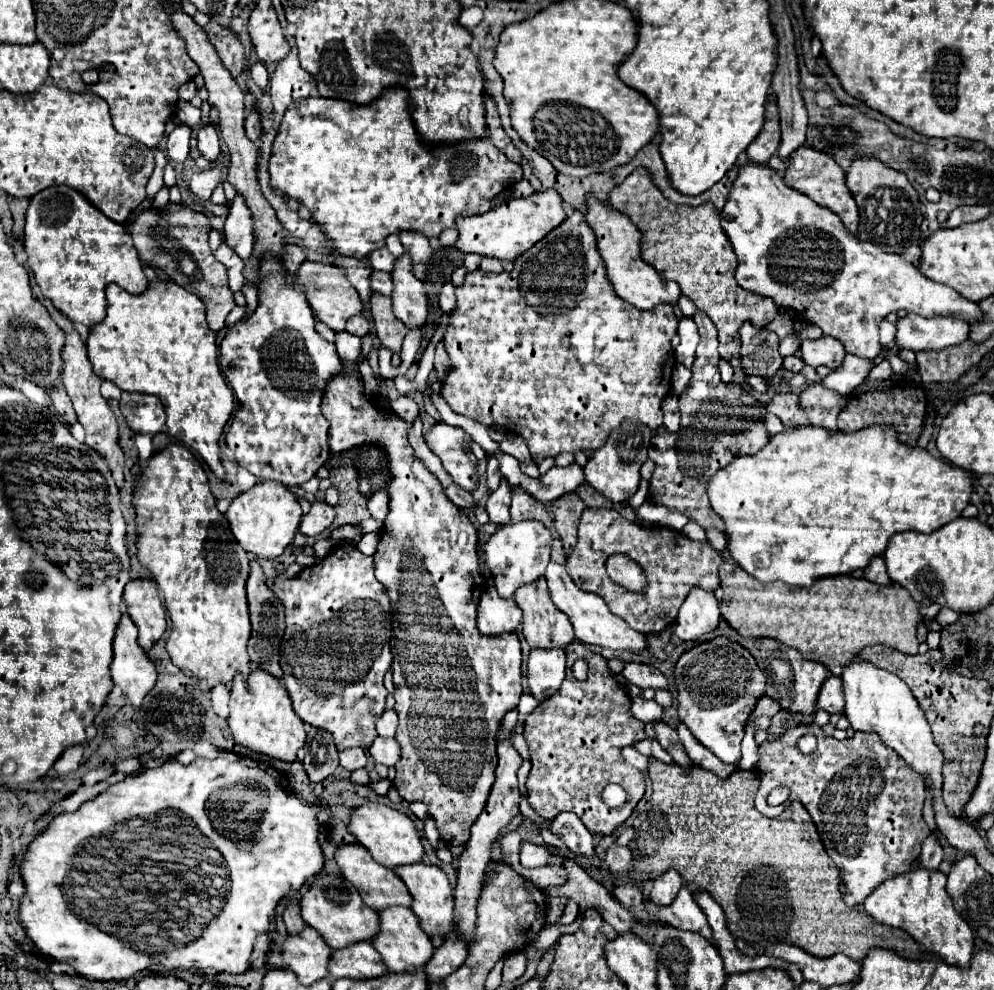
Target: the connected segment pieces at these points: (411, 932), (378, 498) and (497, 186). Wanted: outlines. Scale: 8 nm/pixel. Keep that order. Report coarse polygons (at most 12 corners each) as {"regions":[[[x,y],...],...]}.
{"regions":[[[412,909],[378,911],[372,945],[388,971],[424,967],[434,955]],[[386,489],[376,491],[368,501],[368,511],[378,525],[388,513]],[[404,89],[306,97],[270,187],[332,255],[428,239],[522,179],[490,139],[422,145]]]}

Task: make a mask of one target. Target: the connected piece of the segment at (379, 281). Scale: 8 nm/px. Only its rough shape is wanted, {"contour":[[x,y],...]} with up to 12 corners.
{"contour":[[374,271],[372,289],[380,295],[392,295],[392,275]]}

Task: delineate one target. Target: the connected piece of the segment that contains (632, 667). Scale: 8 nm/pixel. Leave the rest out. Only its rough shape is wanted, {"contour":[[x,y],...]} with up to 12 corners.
{"contour":[[626,663],[622,675],[640,689],[668,689],[652,665]]}

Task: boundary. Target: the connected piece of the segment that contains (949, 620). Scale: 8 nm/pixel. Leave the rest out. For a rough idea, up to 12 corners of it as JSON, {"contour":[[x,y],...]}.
{"contour":[[942,607],[936,621],[942,627],[952,625],[960,615]]}

